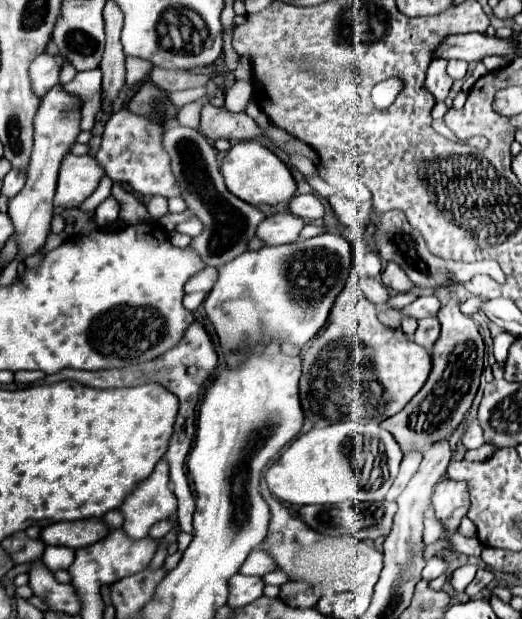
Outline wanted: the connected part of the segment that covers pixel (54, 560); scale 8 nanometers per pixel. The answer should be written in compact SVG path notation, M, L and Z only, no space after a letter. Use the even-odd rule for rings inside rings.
M46 546L42 560L52 572L68 570L75 558L75 550L65 546Z

